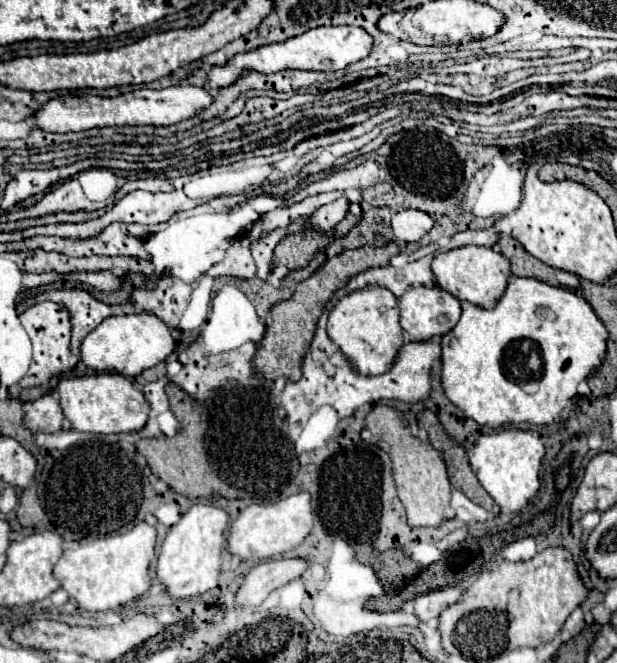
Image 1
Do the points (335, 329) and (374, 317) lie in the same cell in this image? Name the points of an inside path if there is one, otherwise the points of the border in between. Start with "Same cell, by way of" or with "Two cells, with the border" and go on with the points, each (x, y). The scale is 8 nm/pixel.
Same cell, by way of (373, 317)

